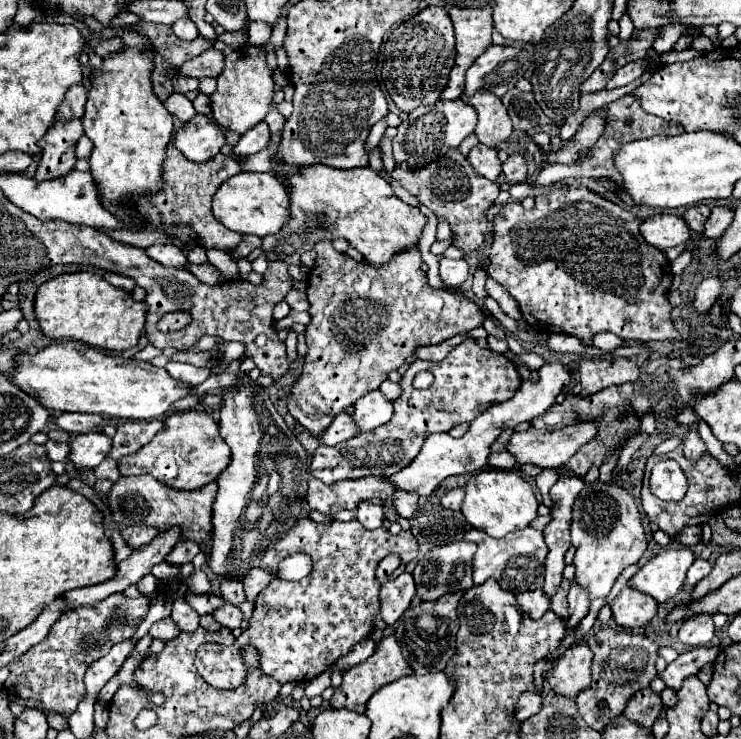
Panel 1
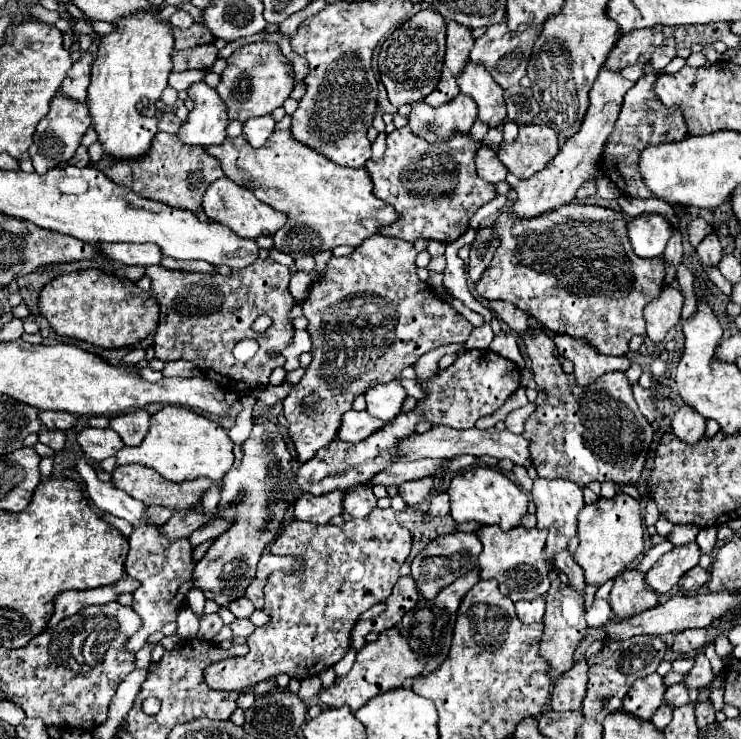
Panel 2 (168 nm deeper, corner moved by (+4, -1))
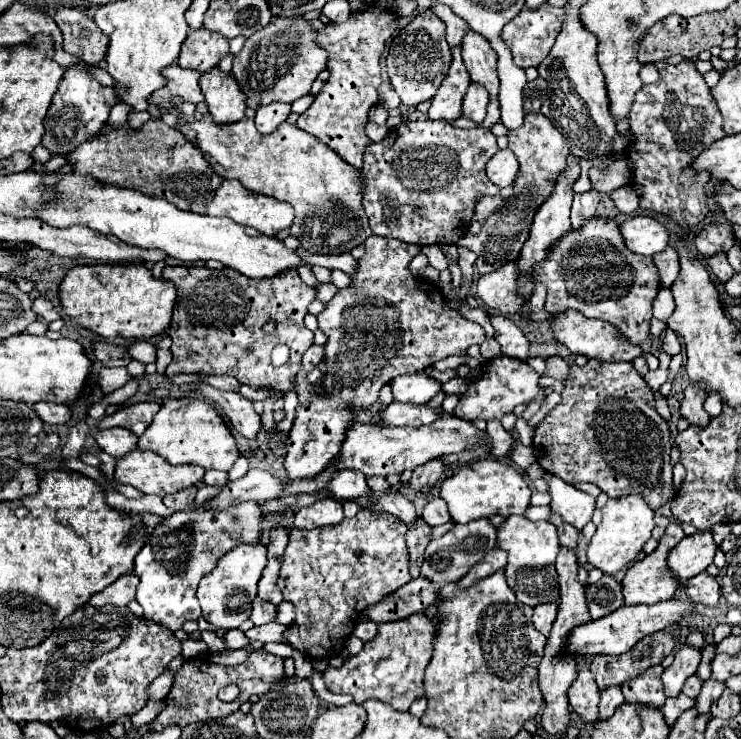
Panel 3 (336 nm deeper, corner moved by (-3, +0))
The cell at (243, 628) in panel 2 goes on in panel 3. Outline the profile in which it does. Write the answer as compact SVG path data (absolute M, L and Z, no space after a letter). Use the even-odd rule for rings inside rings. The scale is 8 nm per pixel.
M269 622L265 626L255 626L247 630L245 636L249 640L259 640L259 642L283 642L283 630L287 630L287 626L279 622Z

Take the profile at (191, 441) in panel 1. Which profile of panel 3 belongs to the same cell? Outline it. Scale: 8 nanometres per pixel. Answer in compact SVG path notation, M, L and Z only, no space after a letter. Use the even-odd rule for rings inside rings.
M169 398L169 400L165 400L161 410L155 414L151 426L141 436L139 448L161 454L173 466L177 466L177 464L199 464L205 470L215 468L215 470L223 470L223 472L229 472L233 462L239 458L239 450L237 450L235 438L229 432L225 420L219 416L219 412L209 402L197 400L197 398Z

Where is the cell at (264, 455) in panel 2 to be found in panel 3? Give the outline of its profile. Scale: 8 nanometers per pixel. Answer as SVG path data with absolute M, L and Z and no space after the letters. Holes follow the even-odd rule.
M257 544L257 546L237 546L231 552L227 552L215 566L215 570L211 574L207 574L197 590L197 600L203 608L203 618L213 624L219 626L223 630L231 630L231 628L239 628L251 612L251 604L257 596L257 582L261 578L261 572L267 564L265 558L265 546ZM241 600L239 606L231 606L233 602Z

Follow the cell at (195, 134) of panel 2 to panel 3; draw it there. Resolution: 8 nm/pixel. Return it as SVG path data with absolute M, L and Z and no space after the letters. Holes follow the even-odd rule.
M215 66L201 76L199 86L215 122L231 124L245 116L247 96L239 90L233 74L227 74Z

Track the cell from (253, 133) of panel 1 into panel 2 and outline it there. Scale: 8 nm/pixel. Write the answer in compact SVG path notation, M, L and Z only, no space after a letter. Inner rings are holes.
M262 115L262 117L252 117L244 123L244 135L246 141L252 147L262 147L266 143L266 139L272 135L276 121L272 119L272 115Z

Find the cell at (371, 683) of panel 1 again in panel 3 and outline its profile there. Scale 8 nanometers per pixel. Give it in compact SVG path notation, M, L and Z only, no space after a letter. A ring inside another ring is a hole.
M421 612L403 620L379 624L377 636L365 642L363 650L355 656L347 656L341 668L329 666L323 672L323 680L333 694L351 694L357 704L369 698L379 698L391 704L399 712L407 712L409 706L425 696L423 674L433 654L435 626Z

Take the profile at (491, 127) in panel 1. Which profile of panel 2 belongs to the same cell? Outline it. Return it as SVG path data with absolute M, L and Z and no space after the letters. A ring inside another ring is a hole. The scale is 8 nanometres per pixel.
M468 63L458 77L460 93L472 97L478 103L478 119L488 127L498 129L506 119L506 107L500 85L480 65Z

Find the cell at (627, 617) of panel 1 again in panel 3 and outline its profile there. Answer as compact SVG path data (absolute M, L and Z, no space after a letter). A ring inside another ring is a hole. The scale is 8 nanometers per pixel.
M671 522L665 530L665 536L659 540L659 546L653 554L645 556L643 560L635 562L625 578L623 578L623 596L625 596L625 604L657 604L657 602L663 602L663 600L671 600L675 596L675 590L679 588L679 580L671 574L669 566L667 566L667 554L673 546L679 544L679 540L685 536L681 524L677 522Z

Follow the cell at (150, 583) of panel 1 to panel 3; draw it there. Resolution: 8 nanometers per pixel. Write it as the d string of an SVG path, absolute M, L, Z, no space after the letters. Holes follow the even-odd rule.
M133 572L121 576L117 582L113 582L111 586L107 586L103 592L95 594L91 598L91 606L105 606L105 604L113 604L113 606L127 606L131 600L135 600L135 590L137 590L139 578L135 578Z

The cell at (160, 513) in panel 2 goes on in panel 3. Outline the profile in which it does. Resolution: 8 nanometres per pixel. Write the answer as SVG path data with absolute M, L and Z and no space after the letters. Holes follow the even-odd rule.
M191 486L191 488L187 488L187 490L179 490L179 492L175 492L175 494L165 496L165 498L163 498L163 504L165 504L167 508L171 508L173 512L189 510L195 494L197 494L197 486Z

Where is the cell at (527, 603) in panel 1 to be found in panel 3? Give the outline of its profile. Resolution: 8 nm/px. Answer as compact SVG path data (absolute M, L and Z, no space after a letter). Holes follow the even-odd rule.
M547 602L547 604L535 606L533 624L535 624L535 628L537 628L543 636L549 636L551 626L553 626L553 622L555 622L555 614L557 614L557 604L555 604L555 602Z

